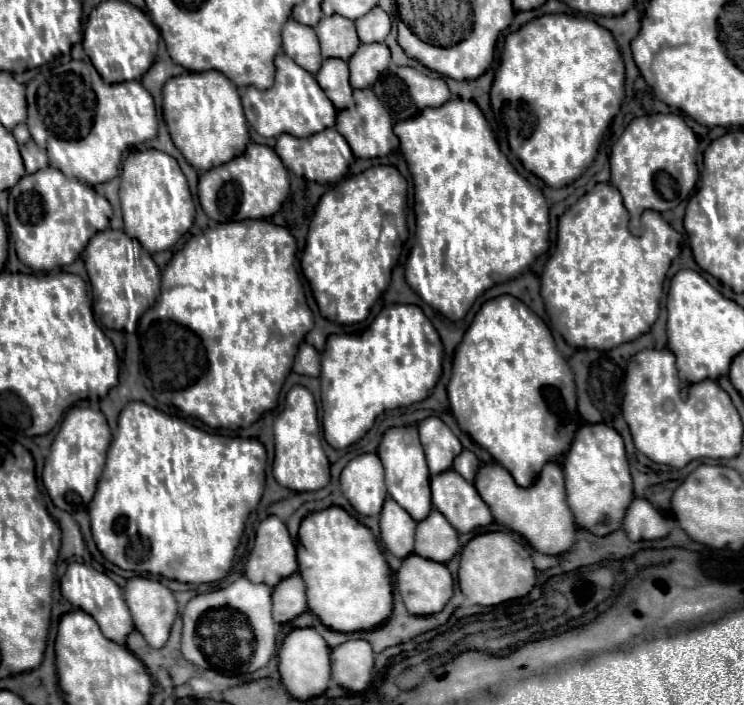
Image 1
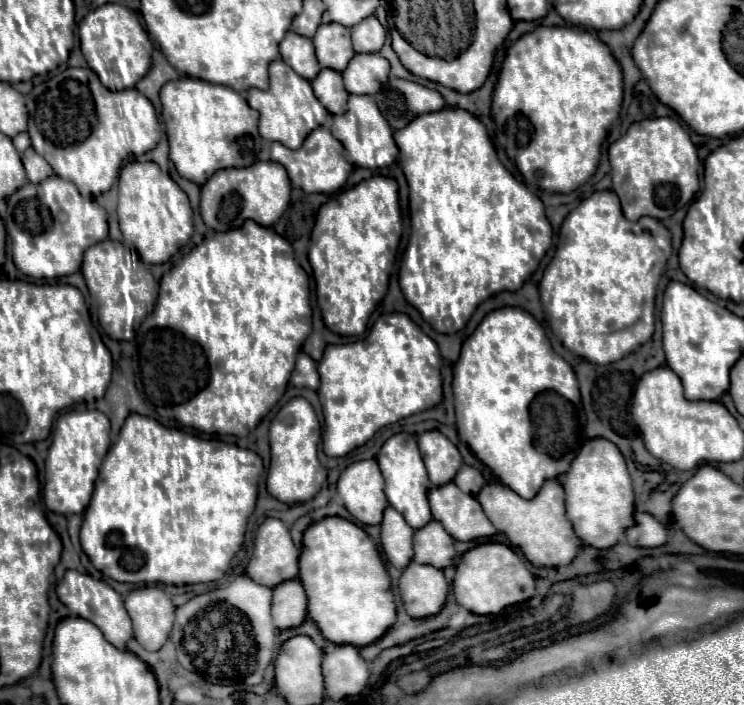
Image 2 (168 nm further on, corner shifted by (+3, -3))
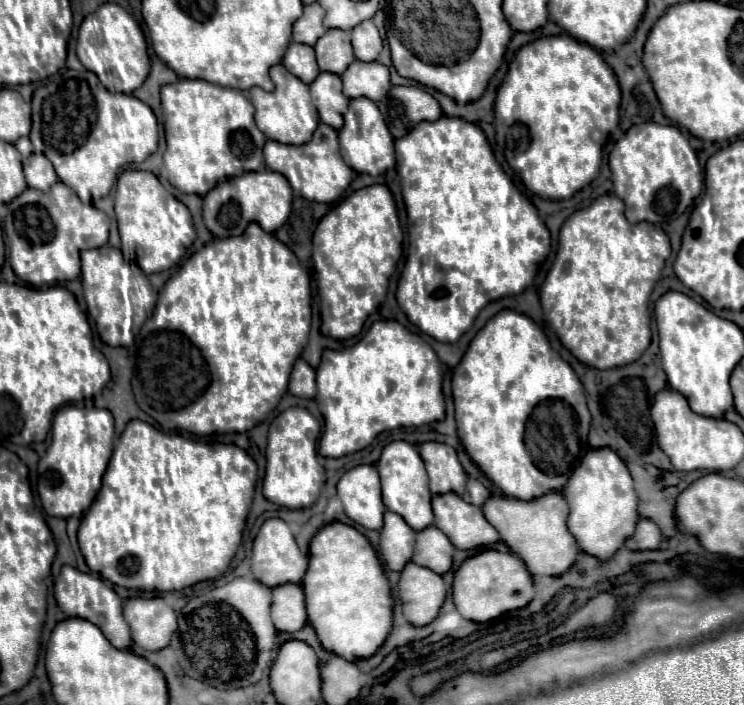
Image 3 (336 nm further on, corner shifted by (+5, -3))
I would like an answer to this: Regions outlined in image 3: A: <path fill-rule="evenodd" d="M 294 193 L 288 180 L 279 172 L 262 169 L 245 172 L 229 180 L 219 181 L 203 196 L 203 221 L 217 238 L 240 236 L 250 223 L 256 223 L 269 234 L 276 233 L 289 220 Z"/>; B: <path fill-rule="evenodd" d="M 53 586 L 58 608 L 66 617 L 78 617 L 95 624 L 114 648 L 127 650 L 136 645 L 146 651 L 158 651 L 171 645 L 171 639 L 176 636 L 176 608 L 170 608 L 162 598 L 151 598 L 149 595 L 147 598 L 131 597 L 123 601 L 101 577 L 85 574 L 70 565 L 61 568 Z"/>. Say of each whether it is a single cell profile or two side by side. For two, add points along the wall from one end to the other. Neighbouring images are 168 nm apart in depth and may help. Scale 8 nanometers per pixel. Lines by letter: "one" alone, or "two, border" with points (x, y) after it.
A: one
B: two, border (124, 601), (122, 615), (130, 630), (133, 644)

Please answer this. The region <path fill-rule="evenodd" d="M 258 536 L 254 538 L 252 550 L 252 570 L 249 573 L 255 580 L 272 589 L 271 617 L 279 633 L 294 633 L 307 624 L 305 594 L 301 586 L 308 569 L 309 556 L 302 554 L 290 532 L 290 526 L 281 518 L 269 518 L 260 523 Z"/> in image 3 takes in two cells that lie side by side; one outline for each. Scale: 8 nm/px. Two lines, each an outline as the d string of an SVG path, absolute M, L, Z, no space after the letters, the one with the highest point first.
M269 518L260 523L258 536L254 538L254 550L252 550L252 570L249 573L255 580L264 584L267 588L274 589L281 584L301 584L308 569L309 556L302 554L296 546L296 540L290 532L290 526L281 518Z
M281 584L272 589L271 617L279 633L294 633L307 624L305 594L301 584Z

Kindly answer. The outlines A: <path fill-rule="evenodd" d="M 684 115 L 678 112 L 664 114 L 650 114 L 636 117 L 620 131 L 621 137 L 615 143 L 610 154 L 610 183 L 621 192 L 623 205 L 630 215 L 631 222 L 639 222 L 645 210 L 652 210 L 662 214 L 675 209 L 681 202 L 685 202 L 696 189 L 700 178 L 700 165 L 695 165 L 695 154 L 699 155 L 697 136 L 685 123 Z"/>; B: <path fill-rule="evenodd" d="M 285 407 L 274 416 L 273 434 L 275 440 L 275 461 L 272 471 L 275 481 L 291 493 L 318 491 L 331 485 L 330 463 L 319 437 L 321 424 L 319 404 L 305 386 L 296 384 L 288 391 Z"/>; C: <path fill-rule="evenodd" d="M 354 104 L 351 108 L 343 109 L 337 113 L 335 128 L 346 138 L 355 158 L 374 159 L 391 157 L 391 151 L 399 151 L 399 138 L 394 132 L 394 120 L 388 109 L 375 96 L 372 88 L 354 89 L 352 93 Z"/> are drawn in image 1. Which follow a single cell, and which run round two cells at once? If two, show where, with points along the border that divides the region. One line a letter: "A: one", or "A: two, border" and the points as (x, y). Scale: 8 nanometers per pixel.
A: one
B: one
C: one

